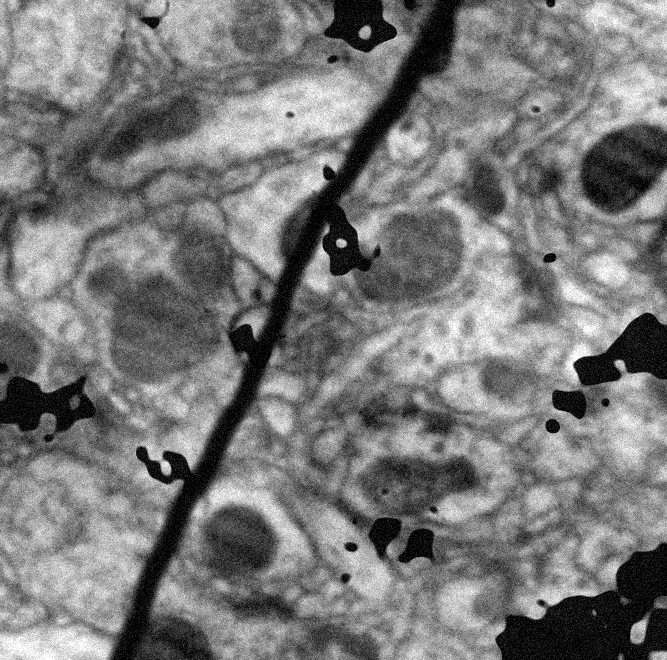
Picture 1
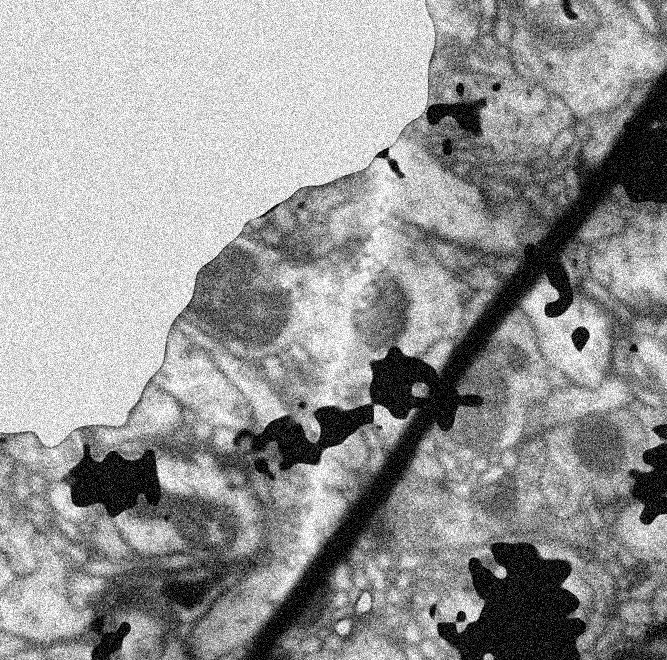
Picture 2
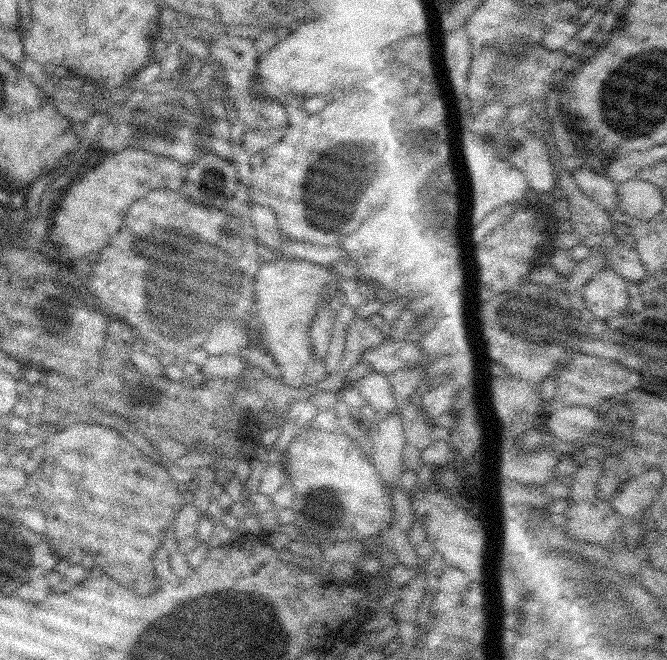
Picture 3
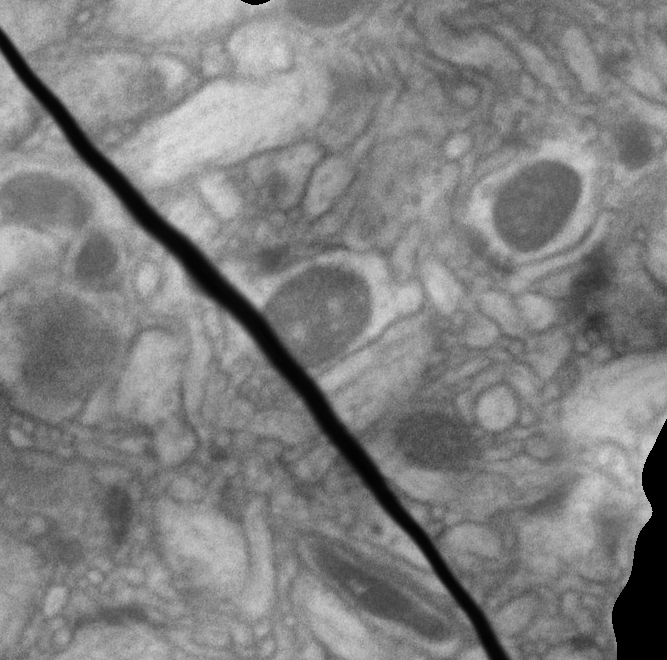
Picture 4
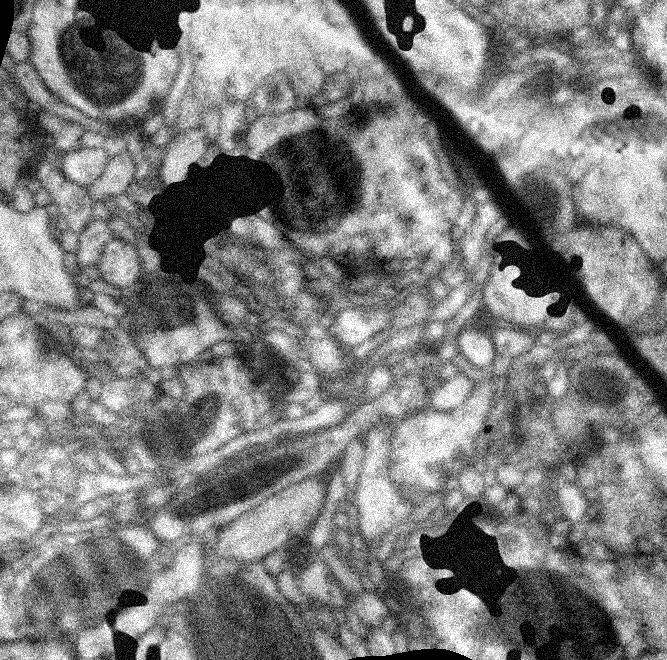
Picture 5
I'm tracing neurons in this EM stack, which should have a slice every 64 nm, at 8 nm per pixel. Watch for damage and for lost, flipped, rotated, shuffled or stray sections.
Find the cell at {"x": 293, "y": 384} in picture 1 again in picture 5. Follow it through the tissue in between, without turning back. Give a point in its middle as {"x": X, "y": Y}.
{"x": 355, "y": 325}

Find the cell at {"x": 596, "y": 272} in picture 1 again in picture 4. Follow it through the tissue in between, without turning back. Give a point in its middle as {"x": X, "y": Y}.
{"x": 540, "y": 312}

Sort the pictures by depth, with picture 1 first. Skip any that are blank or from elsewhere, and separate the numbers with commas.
1, 2, 3, 4, 5

